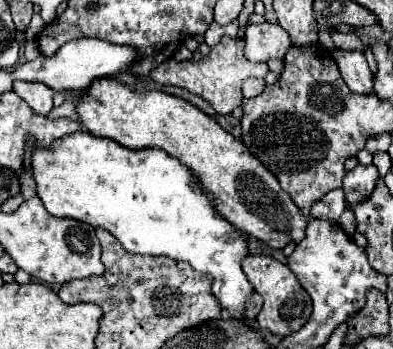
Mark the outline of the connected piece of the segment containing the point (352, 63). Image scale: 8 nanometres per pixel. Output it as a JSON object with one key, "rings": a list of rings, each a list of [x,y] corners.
{"rings":[[[333,49],[331,57],[335,59],[343,81],[353,93],[367,95],[373,91],[373,71],[363,55],[363,51],[343,51]]]}

